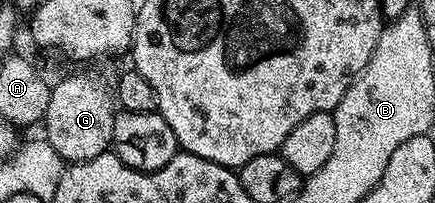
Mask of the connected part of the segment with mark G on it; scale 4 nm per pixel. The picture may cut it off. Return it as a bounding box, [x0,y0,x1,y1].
[43,70,116,163]

